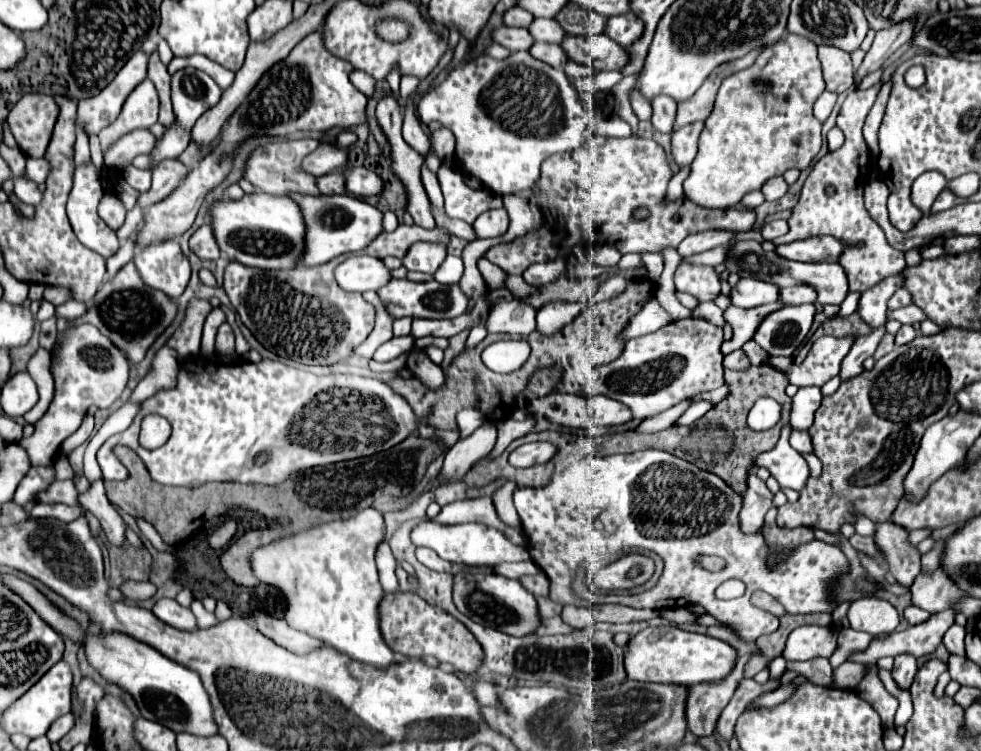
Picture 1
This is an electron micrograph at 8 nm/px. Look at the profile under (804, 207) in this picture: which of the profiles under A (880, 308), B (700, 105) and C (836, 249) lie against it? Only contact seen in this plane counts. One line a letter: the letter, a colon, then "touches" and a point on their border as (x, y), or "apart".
A: touches (882, 279)
B: apart
C: touches (819, 235)

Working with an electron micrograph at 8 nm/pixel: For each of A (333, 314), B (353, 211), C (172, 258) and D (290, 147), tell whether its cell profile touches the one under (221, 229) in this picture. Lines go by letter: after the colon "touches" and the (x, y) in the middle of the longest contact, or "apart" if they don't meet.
A: touches (259, 267)
B: touches (303, 224)
C: apart
D: touches (271, 193)

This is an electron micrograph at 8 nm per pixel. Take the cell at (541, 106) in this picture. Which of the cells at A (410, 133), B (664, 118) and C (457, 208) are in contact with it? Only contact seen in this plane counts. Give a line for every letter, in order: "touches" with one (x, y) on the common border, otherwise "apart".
A: touches (419, 120)
B: apart
C: touches (492, 191)

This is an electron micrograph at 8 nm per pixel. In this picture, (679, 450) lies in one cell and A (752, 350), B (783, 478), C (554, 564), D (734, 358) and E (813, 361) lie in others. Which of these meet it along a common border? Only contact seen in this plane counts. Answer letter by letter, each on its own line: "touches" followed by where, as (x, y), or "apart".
A: touches (758, 365)
B: touches (765, 451)
C: touches (691, 463)
D: touches (735, 370)
E: touches (787, 377)

